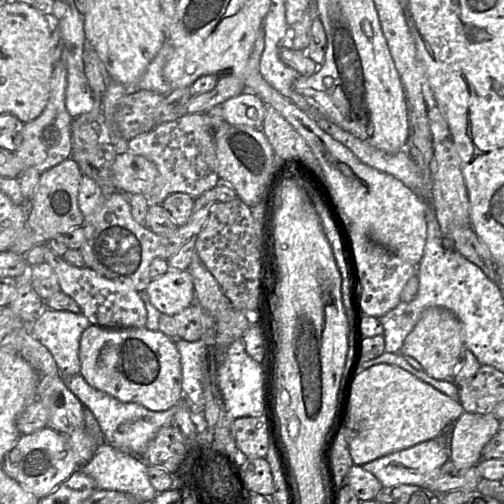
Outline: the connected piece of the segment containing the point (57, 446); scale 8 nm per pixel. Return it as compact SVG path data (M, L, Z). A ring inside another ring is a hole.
M47 426L21 435L3 460L4 472L39 499L53 492L80 467L66 436Z

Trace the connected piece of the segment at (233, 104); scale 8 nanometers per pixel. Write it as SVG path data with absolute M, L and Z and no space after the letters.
M244 88L242 93L228 99L221 106L226 123L262 130L265 104L252 90Z

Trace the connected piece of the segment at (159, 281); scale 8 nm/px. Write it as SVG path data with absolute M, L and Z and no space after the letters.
M170 270L151 280L146 288L151 304L161 313L174 316L195 302L192 276L188 270Z

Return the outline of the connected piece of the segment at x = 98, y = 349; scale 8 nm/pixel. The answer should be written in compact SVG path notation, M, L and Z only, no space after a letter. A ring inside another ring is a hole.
M88 326L79 347L80 372L87 383L122 402L165 411L183 399L181 360L175 342L164 333L143 328Z

